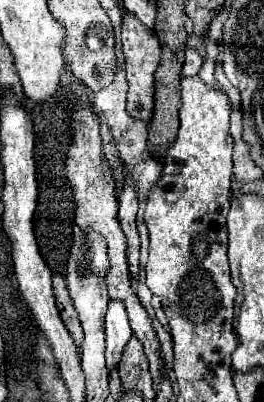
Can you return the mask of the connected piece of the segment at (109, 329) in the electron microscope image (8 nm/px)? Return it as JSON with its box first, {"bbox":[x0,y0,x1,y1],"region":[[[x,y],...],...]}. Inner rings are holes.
{"bbox":[104,301,132,373],"region":[[[120,301],[108,303],[104,329],[106,329],[106,365],[108,365],[108,373],[110,373],[112,369],[118,367],[122,351],[124,351],[128,339],[132,337],[128,315],[126,315],[124,305],[120,305]]]}

